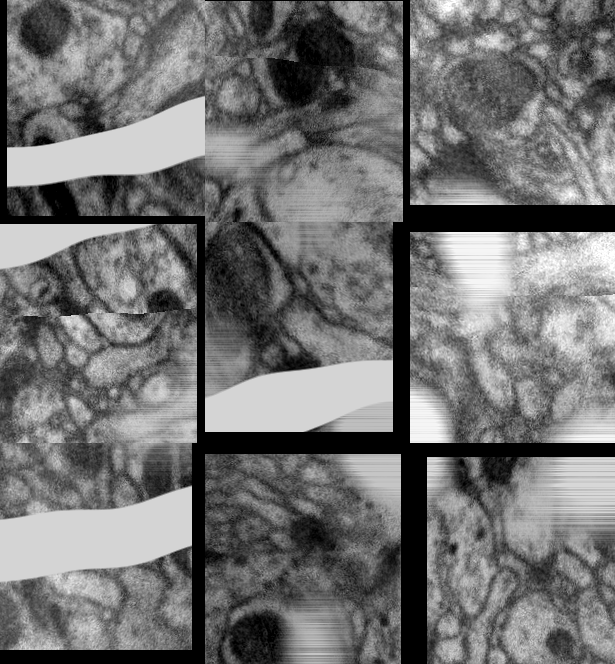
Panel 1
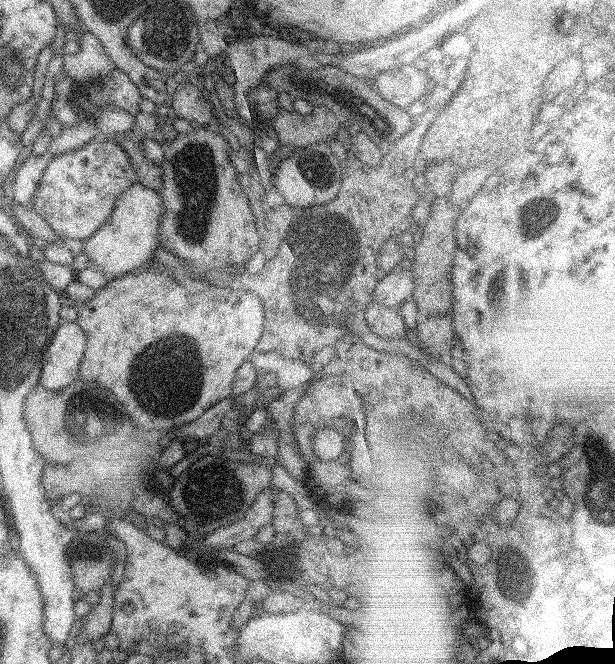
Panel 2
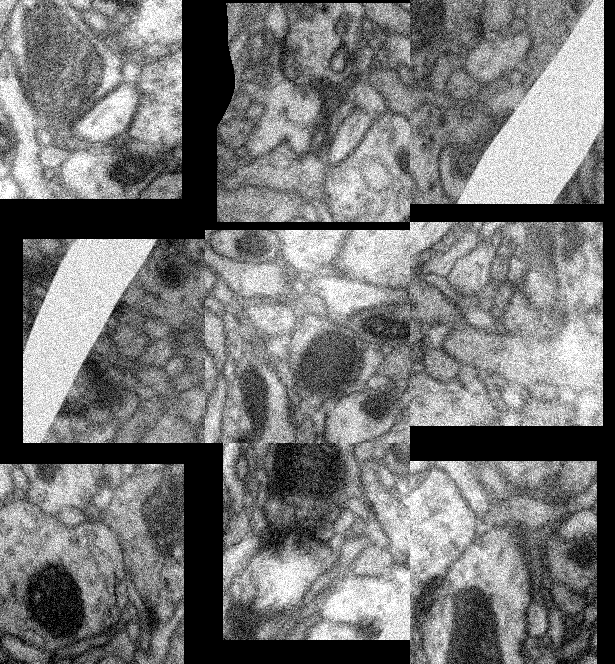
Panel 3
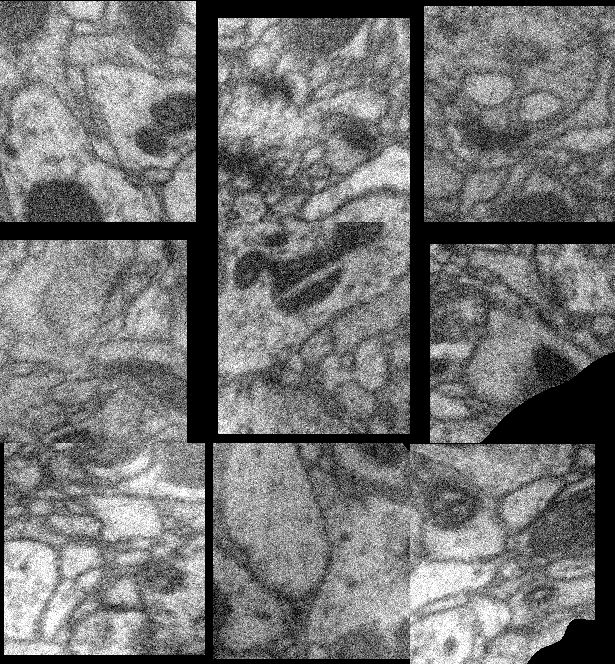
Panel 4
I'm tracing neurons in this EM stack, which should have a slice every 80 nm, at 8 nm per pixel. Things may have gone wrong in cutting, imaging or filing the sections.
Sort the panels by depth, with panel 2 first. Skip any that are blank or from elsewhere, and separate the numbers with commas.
2, 4, 3, 1

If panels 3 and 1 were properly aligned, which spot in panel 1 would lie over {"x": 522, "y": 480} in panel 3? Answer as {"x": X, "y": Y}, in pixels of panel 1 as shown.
{"x": 537, "y": 602}

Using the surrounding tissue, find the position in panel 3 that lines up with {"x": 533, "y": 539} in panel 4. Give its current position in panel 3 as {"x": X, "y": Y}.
{"x": 64, "y": 124}

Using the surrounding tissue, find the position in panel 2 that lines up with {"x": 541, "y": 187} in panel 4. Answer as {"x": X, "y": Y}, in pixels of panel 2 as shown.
{"x": 249, "y": 478}

